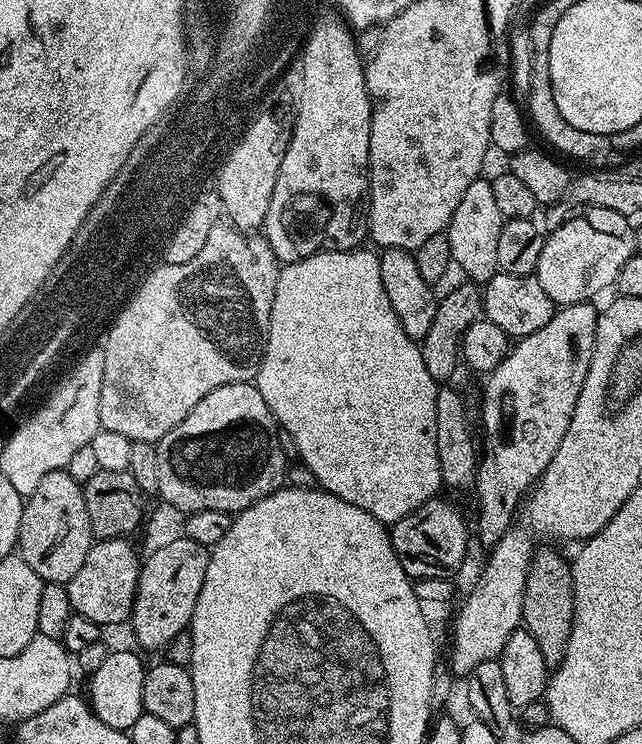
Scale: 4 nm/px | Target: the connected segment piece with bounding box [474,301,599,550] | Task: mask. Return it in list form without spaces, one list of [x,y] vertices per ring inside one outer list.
[[[584,301],[559,307],[553,313],[550,322],[541,330],[521,337],[509,349],[506,359],[485,379],[487,382],[482,400],[482,428],[487,449],[484,452],[482,450],[480,454],[475,471],[474,489],[476,488],[480,506],[478,536],[486,550],[491,550],[511,529],[514,522],[512,514],[515,510],[517,513],[521,500],[539,481],[546,466],[557,453],[563,435],[566,434],[578,394],[585,382],[586,371],[593,358],[599,316],[599,311],[593,306],[593,303]]]

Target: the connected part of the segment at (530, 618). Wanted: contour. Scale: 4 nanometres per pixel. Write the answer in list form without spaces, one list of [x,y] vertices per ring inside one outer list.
[[[544,548],[535,553],[528,565],[528,577],[522,598],[522,627],[538,642],[542,658],[549,666],[557,666],[567,652],[568,639],[572,633],[574,618],[574,590],[572,589],[572,565],[563,560],[552,548]]]

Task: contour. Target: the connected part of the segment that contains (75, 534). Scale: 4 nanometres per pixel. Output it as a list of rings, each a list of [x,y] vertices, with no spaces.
[[[66,470],[46,474],[46,478],[38,482],[38,490],[27,496],[22,510],[18,554],[26,566],[30,566],[30,570],[34,570],[45,584],[67,586],[74,574],[82,570],[82,562],[86,562],[86,554],[90,554],[93,543],[82,485],[74,482]]]

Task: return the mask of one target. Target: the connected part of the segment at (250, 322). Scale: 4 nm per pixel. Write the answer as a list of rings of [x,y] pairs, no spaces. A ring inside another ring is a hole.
[[[217,226],[206,235],[206,246],[195,249],[194,258],[190,258],[183,264],[161,263],[153,267],[143,277],[140,289],[129,295],[126,303],[115,313],[116,321],[112,329],[107,330],[105,335],[105,360],[104,381],[102,382],[102,394],[100,395],[100,427],[106,430],[114,430],[114,434],[123,434],[131,440],[146,440],[155,442],[162,439],[210,390],[218,390],[218,386],[227,384],[246,384],[255,381],[256,372],[260,368],[260,357],[264,355],[264,341],[268,335],[268,323],[270,322],[270,310],[274,302],[274,294],[278,286],[278,278],[282,261],[276,257],[274,250],[268,245],[267,239],[260,234],[245,234],[231,226]]]

